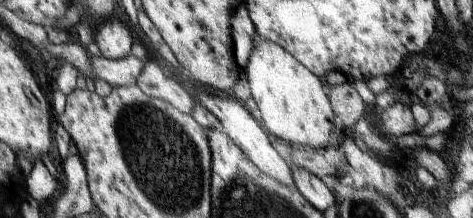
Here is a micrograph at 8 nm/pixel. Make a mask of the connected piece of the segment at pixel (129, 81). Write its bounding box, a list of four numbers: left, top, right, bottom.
[86,51,144,88]

